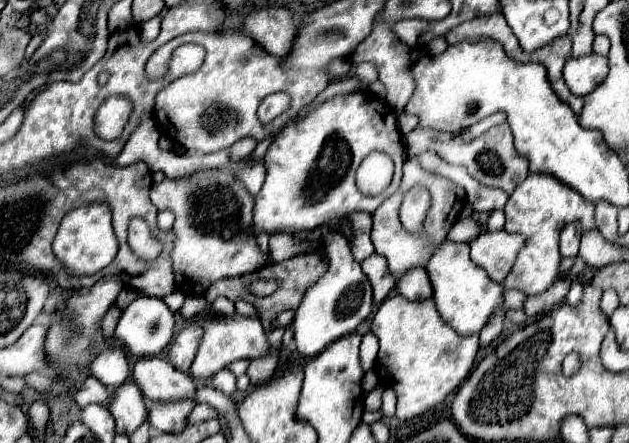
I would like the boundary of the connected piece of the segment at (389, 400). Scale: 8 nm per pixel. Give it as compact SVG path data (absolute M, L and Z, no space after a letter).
M386 387L383 391L381 411L386 419L390 419L395 415L396 395L391 387Z

